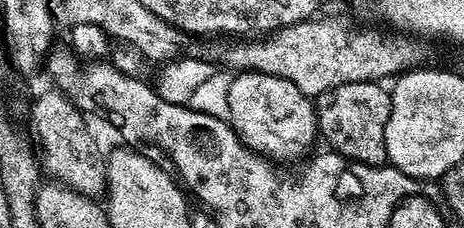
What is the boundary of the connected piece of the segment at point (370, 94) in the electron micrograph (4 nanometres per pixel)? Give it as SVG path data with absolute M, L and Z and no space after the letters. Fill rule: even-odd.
M350 82L315 97L316 127L331 151L375 168L388 164L386 122L390 118L392 93L380 82Z

